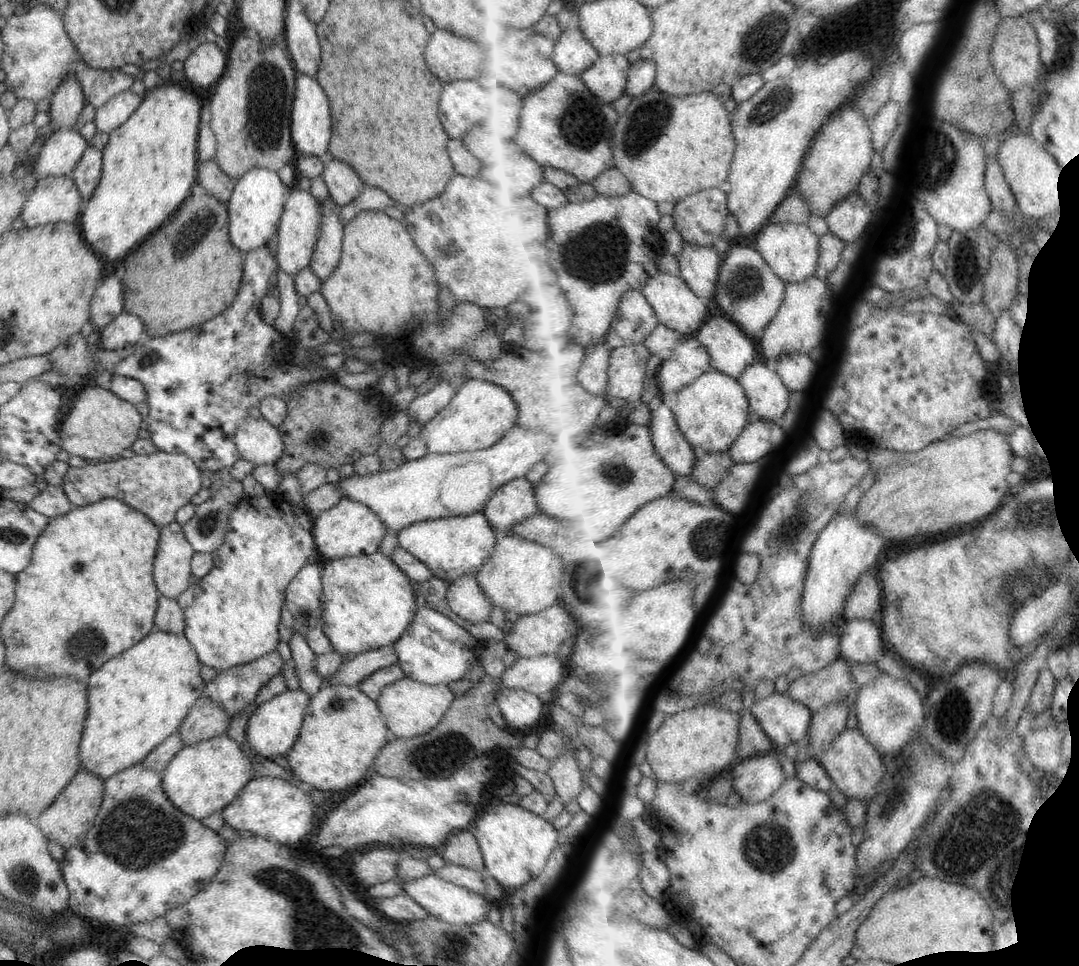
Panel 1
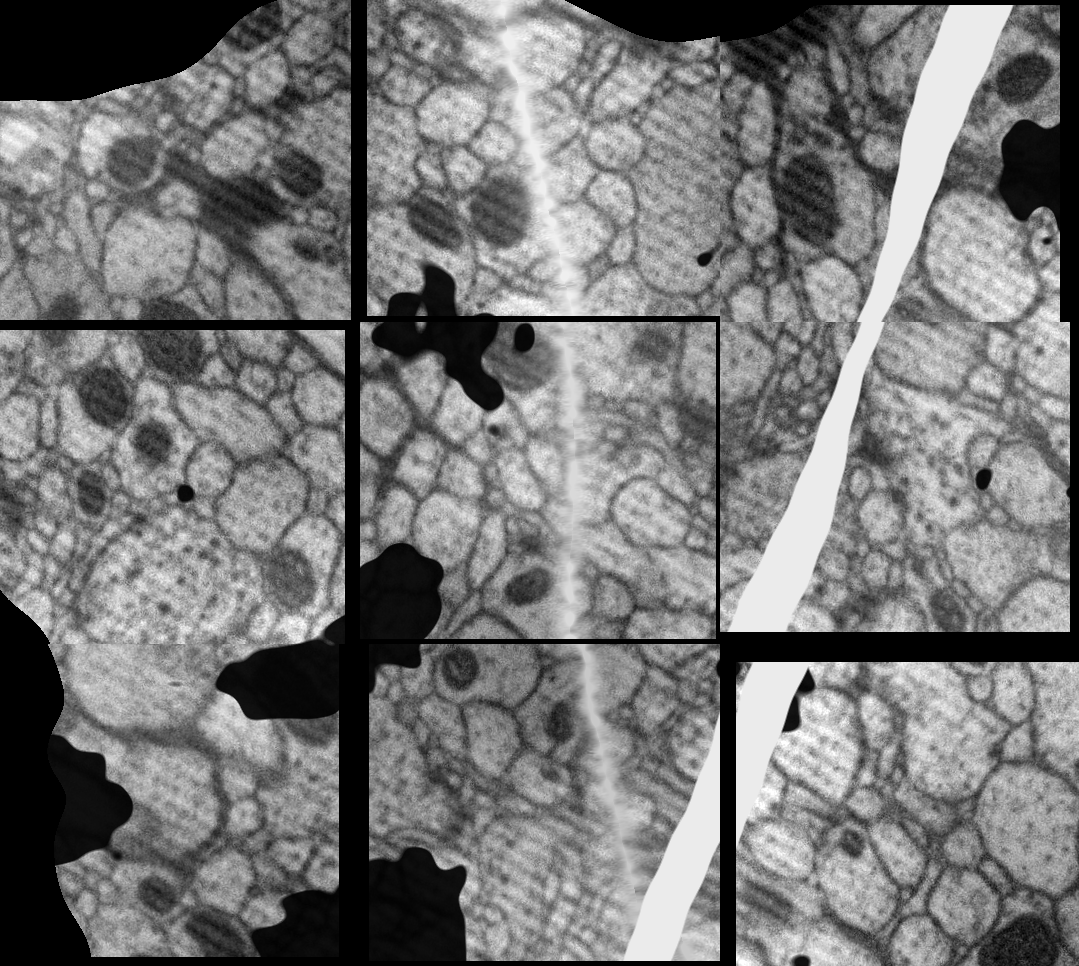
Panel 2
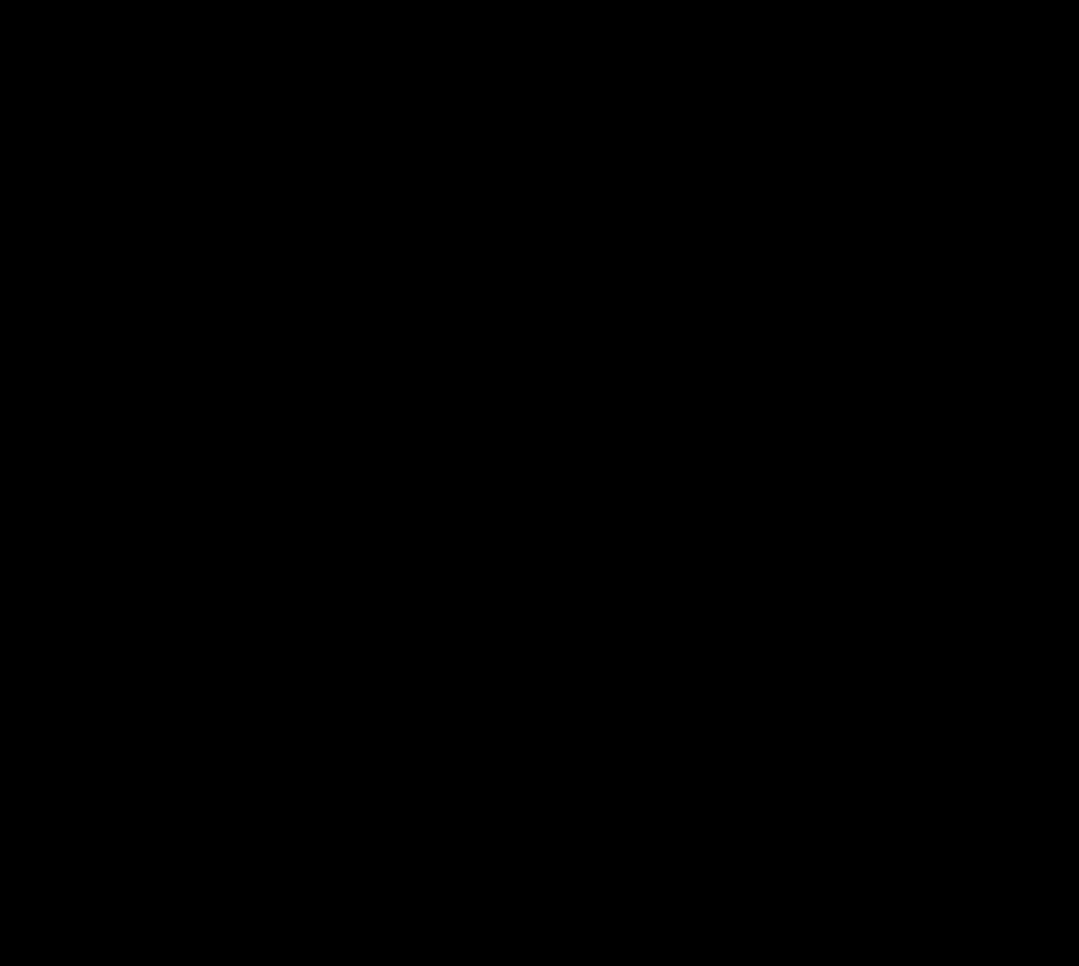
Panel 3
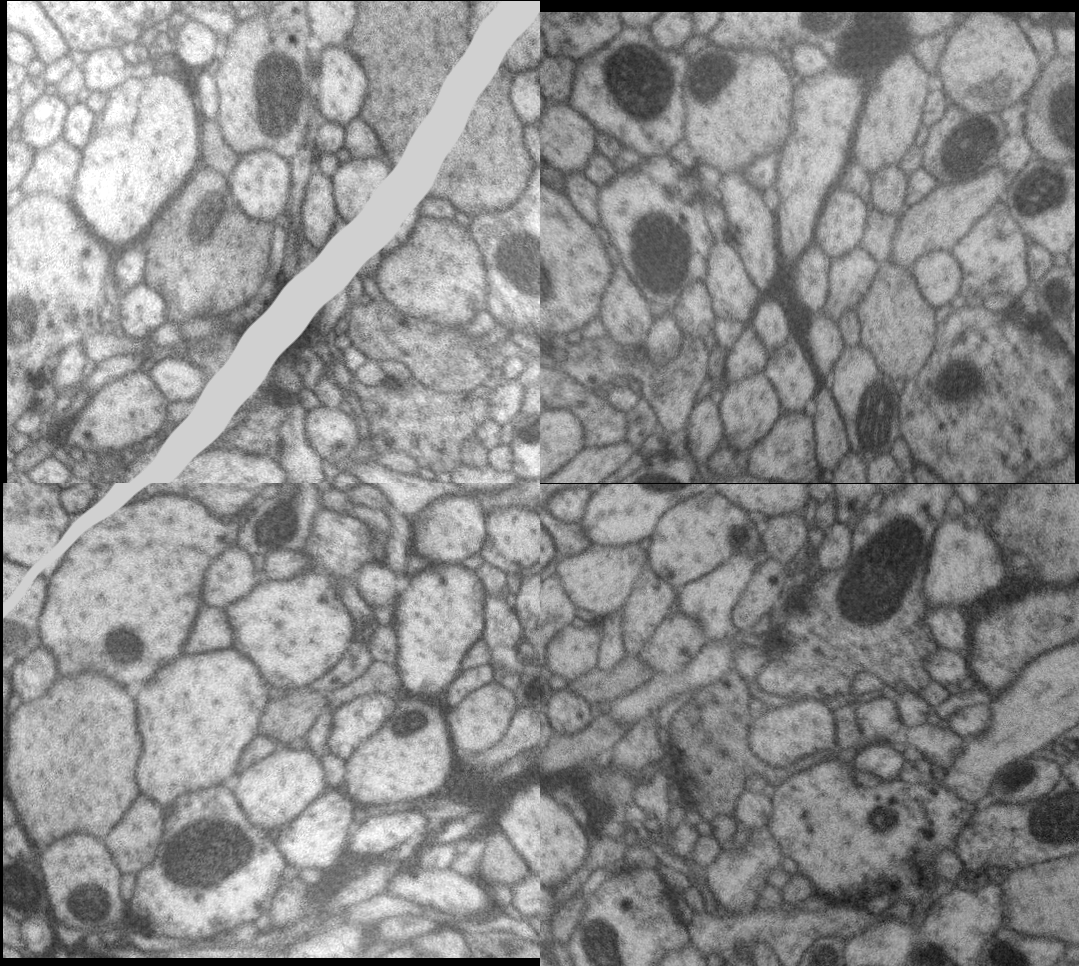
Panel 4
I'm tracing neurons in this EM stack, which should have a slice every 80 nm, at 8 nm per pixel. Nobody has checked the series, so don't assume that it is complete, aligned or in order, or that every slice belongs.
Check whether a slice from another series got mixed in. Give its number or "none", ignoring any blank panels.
none

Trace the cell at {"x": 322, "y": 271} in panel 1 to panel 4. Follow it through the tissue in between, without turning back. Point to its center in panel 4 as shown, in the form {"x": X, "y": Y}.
{"x": 360, "y": 186}

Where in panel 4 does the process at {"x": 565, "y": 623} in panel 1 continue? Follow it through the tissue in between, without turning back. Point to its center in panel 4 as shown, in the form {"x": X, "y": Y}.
{"x": 572, "y": 652}

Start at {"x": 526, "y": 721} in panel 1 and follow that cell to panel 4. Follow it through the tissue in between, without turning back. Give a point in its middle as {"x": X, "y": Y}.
{"x": 567, "y": 712}

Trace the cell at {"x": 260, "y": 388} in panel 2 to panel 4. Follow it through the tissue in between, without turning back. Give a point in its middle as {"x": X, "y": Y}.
{"x": 887, "y": 189}

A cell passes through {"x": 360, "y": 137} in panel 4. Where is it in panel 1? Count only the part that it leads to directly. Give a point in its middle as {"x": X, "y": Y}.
{"x": 344, "y": 183}

